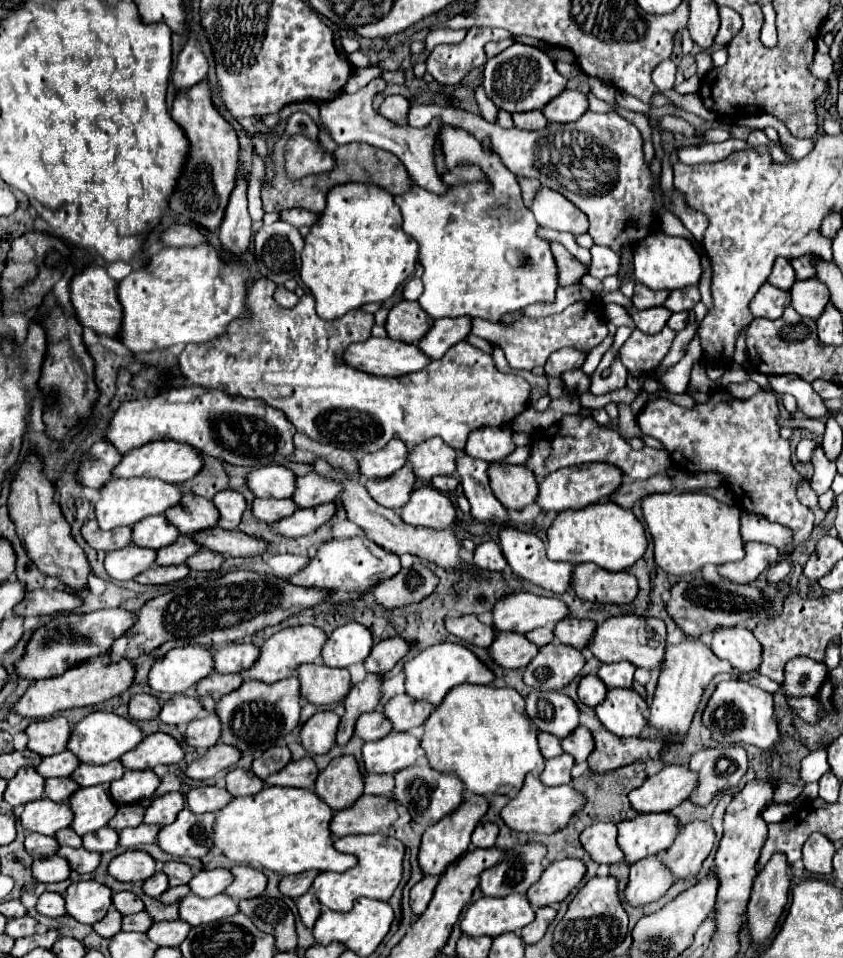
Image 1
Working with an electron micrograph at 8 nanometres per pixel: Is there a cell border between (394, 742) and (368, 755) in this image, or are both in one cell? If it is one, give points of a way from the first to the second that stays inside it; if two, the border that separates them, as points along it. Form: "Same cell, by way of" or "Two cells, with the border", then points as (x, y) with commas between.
Same cell, by way of (376, 758)

